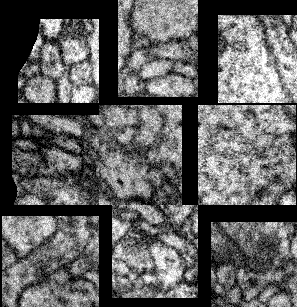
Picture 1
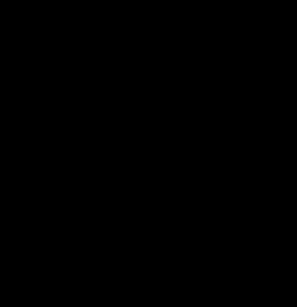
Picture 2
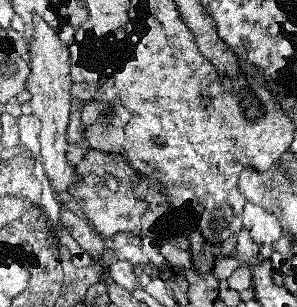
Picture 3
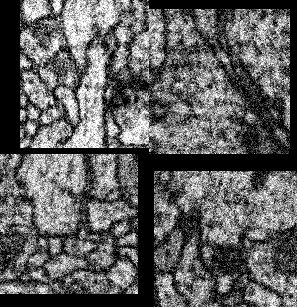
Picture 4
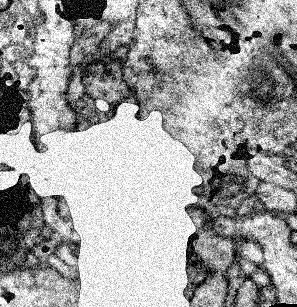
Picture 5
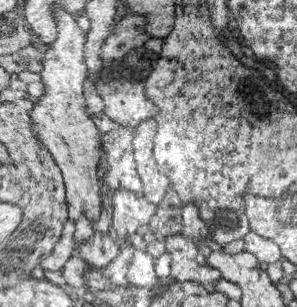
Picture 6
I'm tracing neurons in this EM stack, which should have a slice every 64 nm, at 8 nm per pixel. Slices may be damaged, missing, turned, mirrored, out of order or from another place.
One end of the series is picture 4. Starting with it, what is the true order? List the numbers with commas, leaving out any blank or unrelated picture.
4, 6, 5, 3, 1

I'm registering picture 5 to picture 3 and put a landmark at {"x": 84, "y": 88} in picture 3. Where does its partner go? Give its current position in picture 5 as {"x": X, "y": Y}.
{"x": 83, "y": 41}

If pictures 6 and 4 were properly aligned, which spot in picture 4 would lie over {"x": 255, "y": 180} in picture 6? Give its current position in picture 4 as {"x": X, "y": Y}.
{"x": 253, "y": 225}

